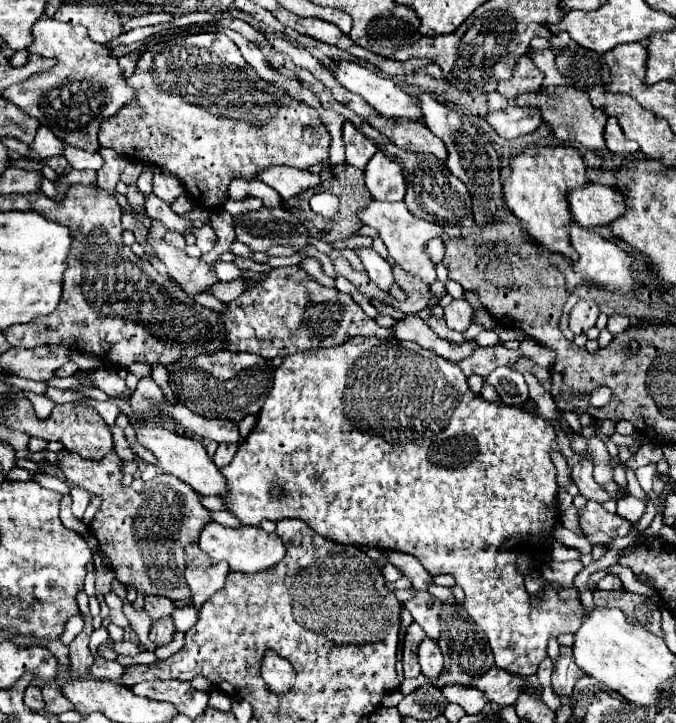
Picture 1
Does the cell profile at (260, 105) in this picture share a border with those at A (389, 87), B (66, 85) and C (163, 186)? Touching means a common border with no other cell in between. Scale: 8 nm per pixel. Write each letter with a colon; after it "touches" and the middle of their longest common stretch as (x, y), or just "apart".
A: apart
B: touches (118, 111)
C: touches (173, 177)

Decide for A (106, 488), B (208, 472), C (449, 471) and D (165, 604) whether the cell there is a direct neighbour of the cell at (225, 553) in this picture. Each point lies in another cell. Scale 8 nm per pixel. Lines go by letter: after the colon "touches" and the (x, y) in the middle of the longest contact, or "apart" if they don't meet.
A: touches (202, 529)
B: apart
C: touches (251, 525)
D: apart

